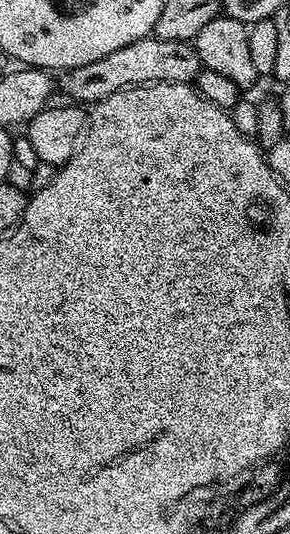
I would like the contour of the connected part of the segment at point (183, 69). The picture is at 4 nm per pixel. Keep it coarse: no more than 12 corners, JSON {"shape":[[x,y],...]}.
{"shape":[[149,37],[59,76],[77,104],[128,87],[191,84],[191,42]]}

